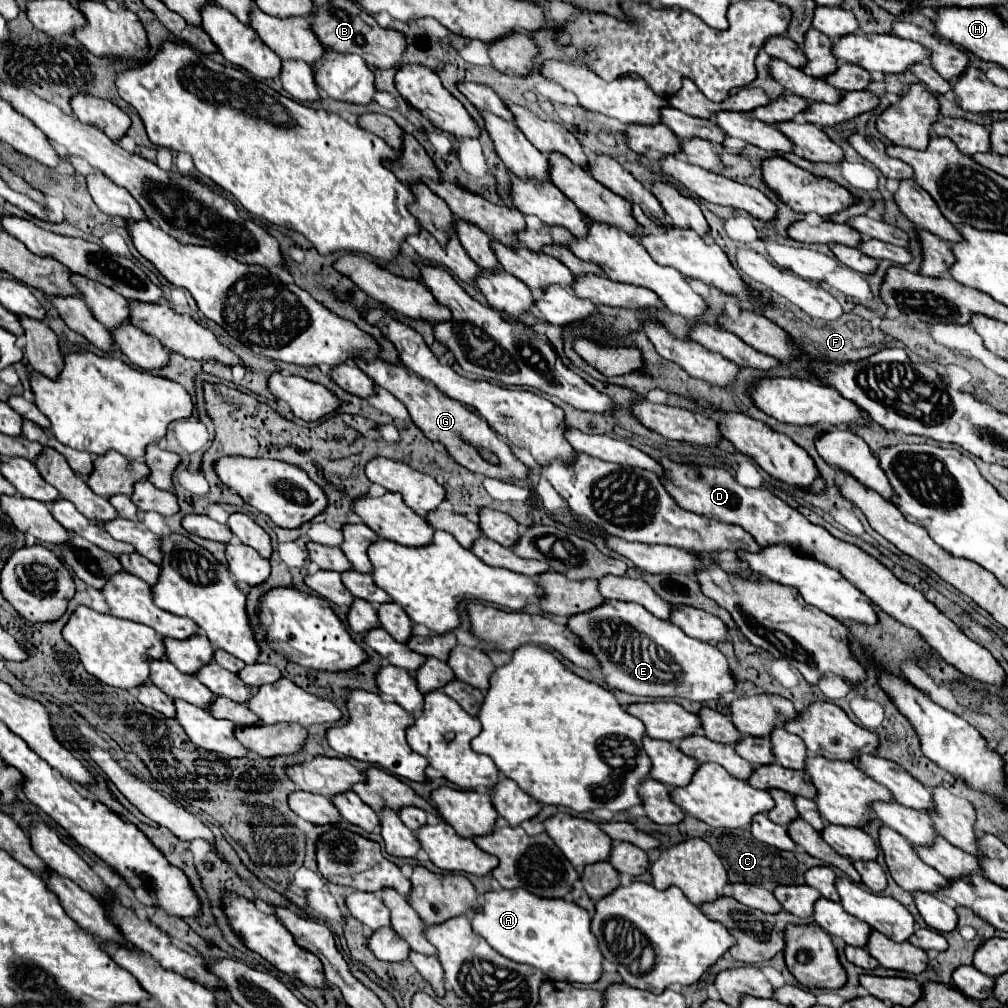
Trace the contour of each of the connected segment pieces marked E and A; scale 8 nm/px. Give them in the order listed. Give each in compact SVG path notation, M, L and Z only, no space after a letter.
M605 600L601 606L597 606L597 610L587 610L585 614L573 614L573 618L567 618L567 626L581 640L583 648L587 648L599 660L599 670L609 688L649 698L687 698L697 702L715 700L723 692L733 690L735 678L729 672L725 656L715 646L687 636L669 620L661 620L637 604Z
M489 890L479 896L481 910L471 914L471 928L501 956L541 970L549 980L591 984L601 976L601 950L589 928L589 912L561 898L537 898L529 890Z

